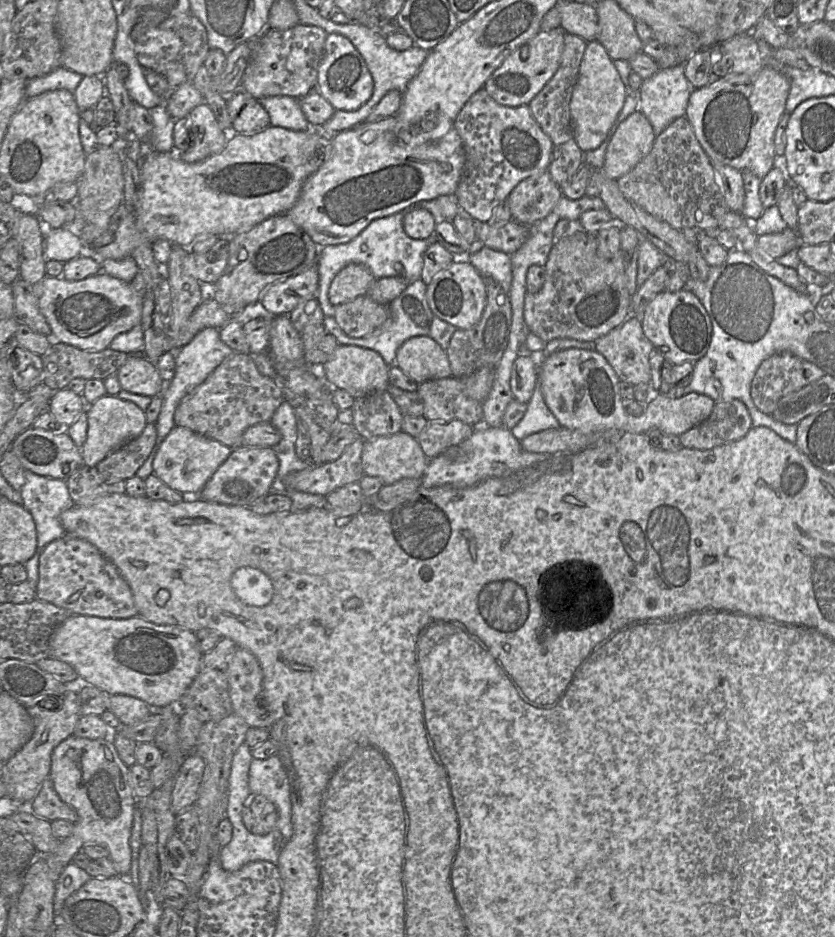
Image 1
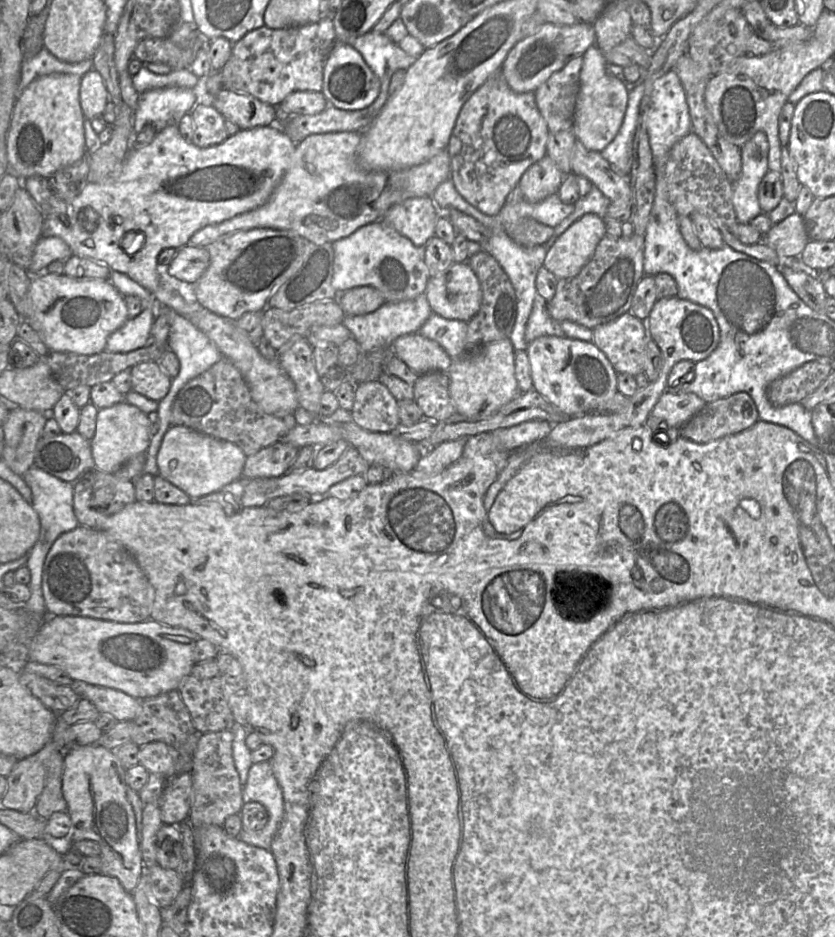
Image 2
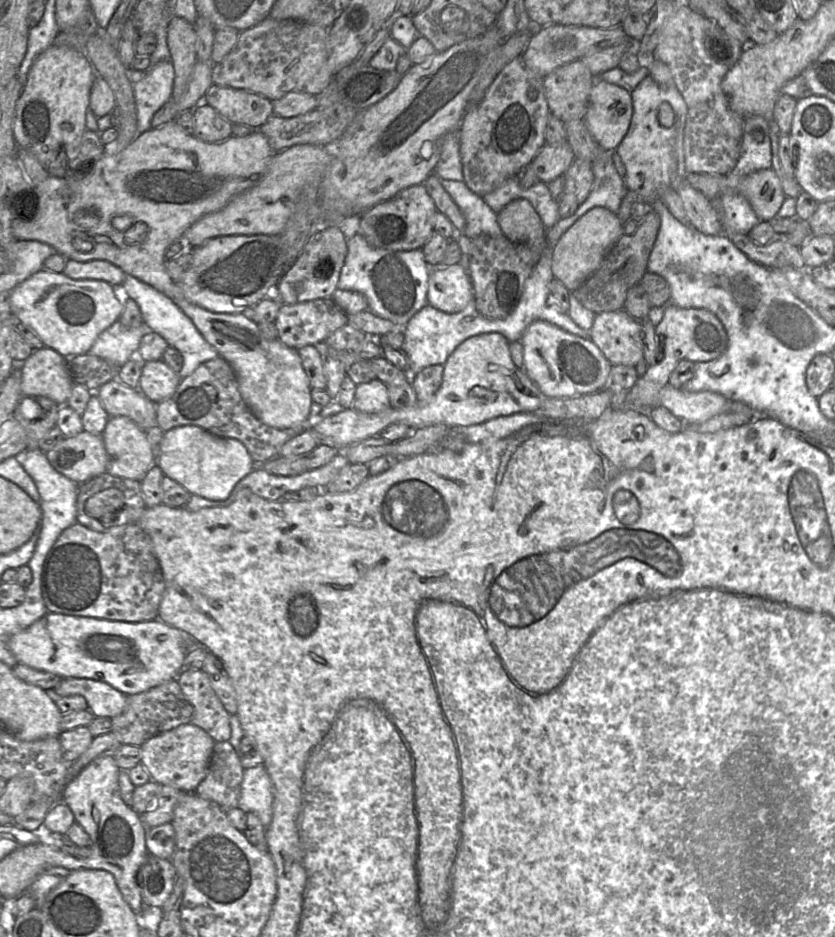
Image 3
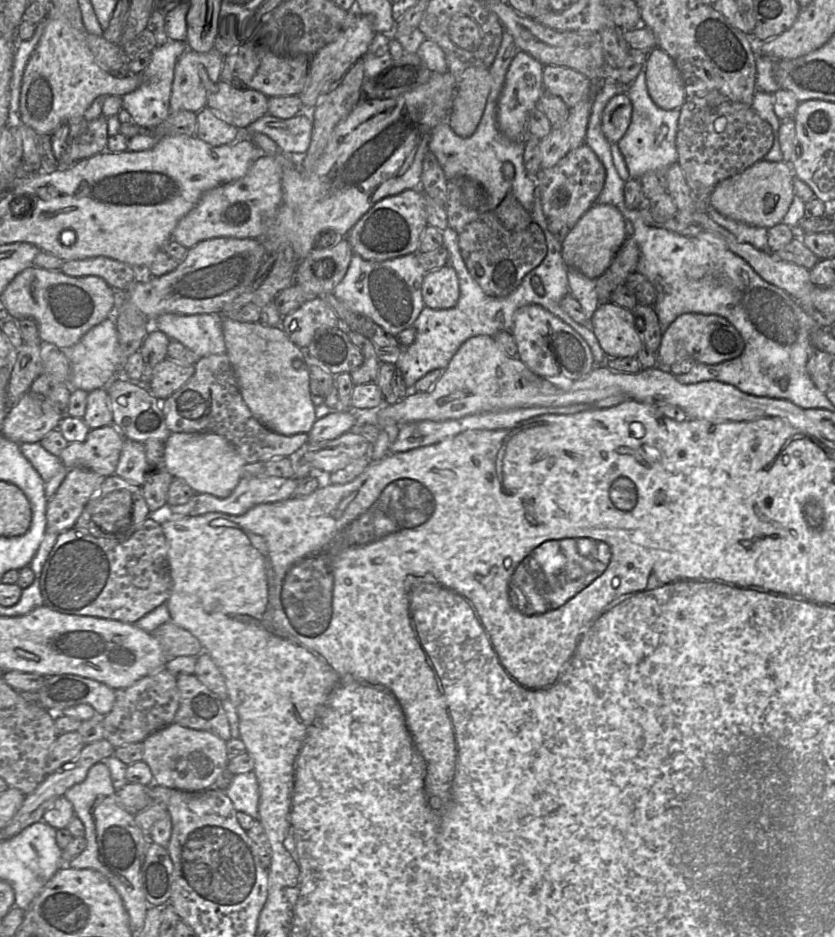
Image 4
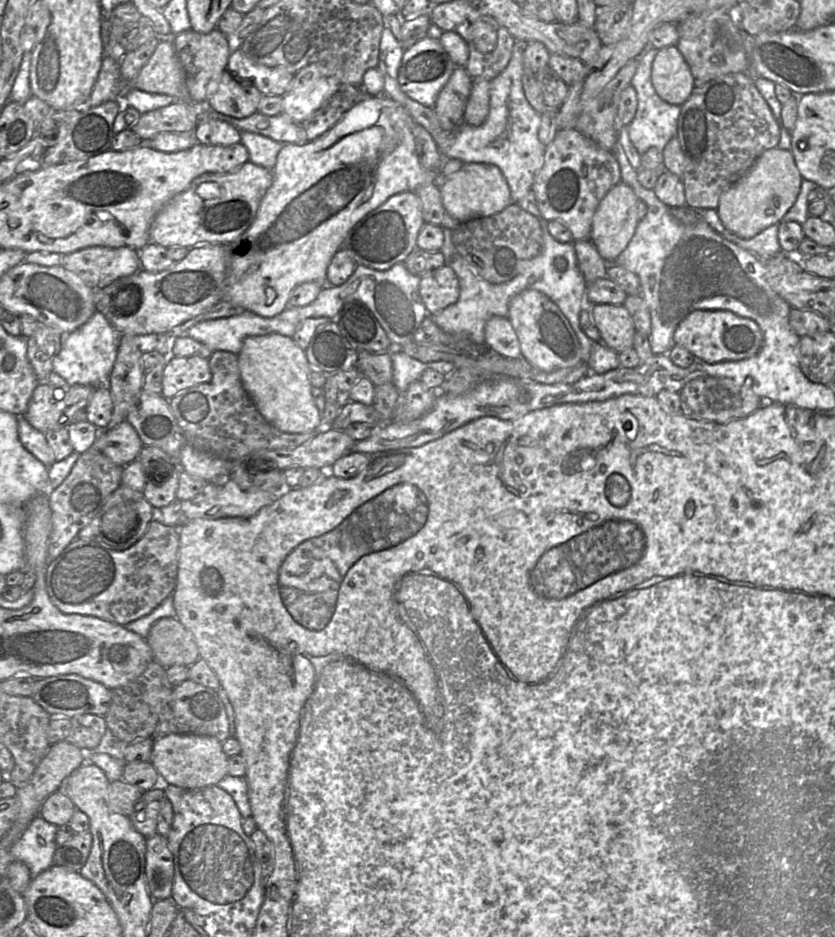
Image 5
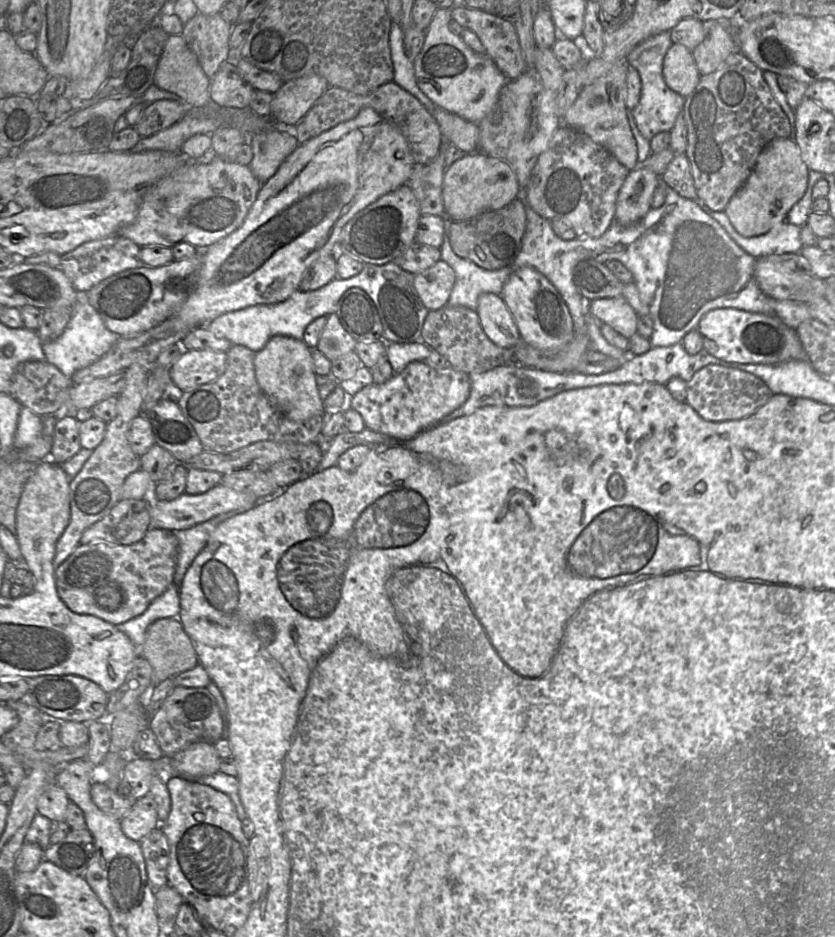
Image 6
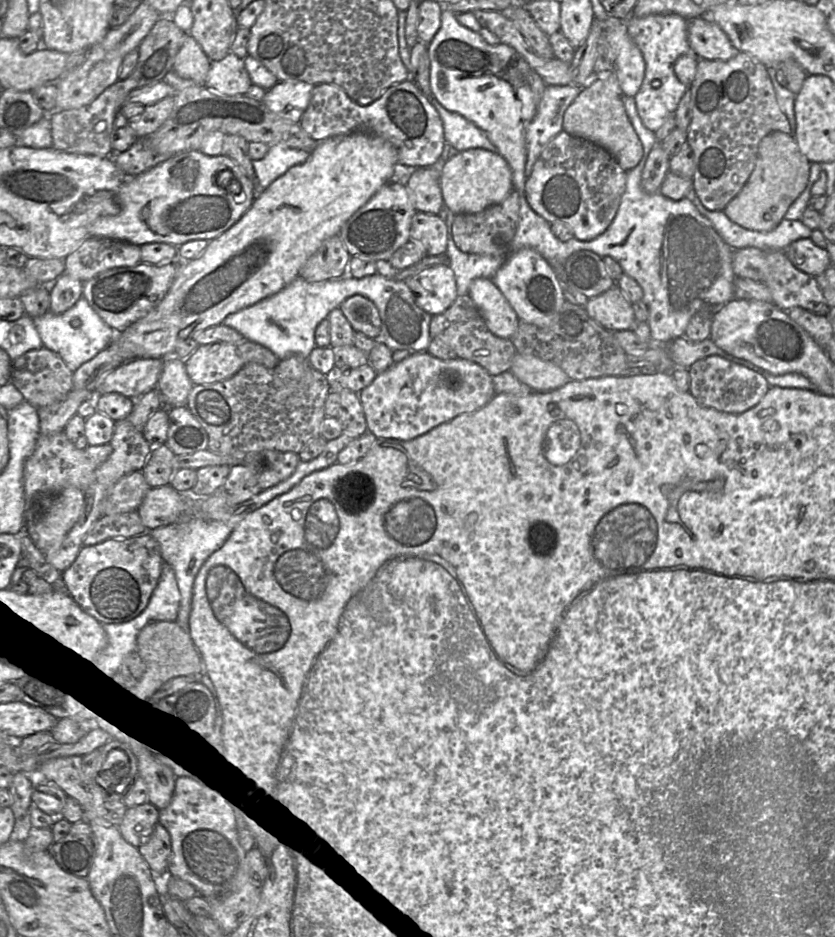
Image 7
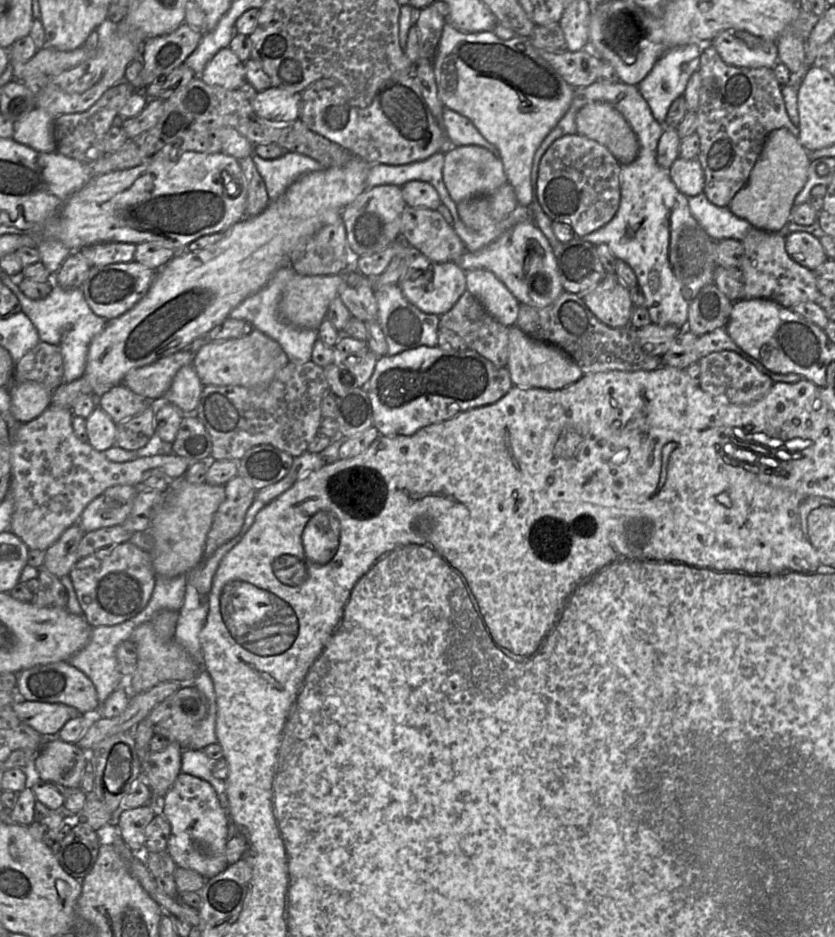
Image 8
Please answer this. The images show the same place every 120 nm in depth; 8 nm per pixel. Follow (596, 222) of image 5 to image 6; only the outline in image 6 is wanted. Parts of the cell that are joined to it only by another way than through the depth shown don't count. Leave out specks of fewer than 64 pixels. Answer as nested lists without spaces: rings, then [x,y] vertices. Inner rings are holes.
[[[648,167],[630,171],[617,195],[614,222],[627,226],[642,219],[651,208],[658,185],[660,177]]]

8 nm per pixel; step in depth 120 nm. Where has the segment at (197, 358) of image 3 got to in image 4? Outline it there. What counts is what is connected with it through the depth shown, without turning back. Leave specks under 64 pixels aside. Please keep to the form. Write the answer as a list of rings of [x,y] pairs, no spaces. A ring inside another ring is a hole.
[[[163,314],[151,321],[151,329],[182,343],[200,358],[226,354],[221,314]]]

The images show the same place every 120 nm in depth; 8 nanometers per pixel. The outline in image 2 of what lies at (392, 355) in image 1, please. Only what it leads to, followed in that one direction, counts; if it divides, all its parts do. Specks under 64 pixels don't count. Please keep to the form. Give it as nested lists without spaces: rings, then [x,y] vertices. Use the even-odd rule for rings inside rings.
[[[425,292],[416,298],[405,301],[385,302],[375,311],[358,316],[345,316],[342,324],[346,326],[363,353],[382,348],[392,348],[398,337],[419,332],[422,325],[432,314]]]

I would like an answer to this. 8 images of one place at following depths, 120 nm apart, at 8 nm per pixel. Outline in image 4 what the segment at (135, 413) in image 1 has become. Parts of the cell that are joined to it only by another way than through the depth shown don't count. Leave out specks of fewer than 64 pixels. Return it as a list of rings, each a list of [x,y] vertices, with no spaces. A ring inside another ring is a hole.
[[[125,439],[115,474],[133,484],[143,486],[148,473],[144,443]]]

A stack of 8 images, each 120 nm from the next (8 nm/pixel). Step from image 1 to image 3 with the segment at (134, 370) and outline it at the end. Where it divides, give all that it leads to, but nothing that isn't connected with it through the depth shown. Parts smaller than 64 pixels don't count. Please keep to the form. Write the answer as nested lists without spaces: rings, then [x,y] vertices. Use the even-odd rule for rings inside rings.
[[[155,360],[143,363],[138,390],[147,399],[158,404],[171,397],[182,378],[164,361]]]

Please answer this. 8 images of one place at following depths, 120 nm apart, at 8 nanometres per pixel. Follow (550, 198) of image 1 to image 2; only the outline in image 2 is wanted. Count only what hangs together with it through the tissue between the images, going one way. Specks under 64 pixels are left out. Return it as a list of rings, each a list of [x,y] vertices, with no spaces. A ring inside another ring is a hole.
[[[546,155],[524,172],[518,185],[525,201],[538,203],[557,194],[564,178],[556,163]]]

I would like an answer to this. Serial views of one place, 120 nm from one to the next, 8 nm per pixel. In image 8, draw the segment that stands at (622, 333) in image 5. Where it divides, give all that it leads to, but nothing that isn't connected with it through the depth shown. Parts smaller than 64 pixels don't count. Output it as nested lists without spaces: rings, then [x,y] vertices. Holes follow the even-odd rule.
[[[606,273],[594,288],[582,295],[582,300],[603,324],[613,328],[630,325],[633,304],[629,289],[616,273]]]

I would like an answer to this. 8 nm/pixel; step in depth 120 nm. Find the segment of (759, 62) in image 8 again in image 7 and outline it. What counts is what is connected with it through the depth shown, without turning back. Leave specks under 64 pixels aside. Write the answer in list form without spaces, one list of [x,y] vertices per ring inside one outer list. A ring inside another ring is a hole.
[[[703,16],[688,21],[687,37],[697,58],[729,60],[739,53],[720,26]]]

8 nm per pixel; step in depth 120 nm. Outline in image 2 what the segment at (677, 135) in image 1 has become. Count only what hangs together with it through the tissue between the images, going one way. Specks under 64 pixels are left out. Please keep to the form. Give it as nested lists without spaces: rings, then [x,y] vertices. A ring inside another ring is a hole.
[[[693,131],[678,141],[670,150],[665,165],[666,188],[669,202],[679,216],[690,217],[694,213],[706,215],[720,231],[724,244],[733,250],[776,267],[788,267],[797,258],[780,257],[765,242],[746,245],[737,237],[737,221],[732,202],[732,183],[721,169],[703,140]]]

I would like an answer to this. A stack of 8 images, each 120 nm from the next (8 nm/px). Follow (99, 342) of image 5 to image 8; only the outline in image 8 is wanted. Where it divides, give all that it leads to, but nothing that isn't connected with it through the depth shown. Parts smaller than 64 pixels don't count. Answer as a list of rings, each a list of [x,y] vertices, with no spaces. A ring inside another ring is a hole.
[[[5,275],[2,277],[2,283],[17,296],[22,311],[37,329],[40,341],[53,344],[60,349],[64,362],[64,383],[82,377],[90,343],[107,324],[107,320],[91,310],[84,298],[82,288],[63,289],[53,283],[51,292],[45,298],[33,300],[20,291],[18,279]]]

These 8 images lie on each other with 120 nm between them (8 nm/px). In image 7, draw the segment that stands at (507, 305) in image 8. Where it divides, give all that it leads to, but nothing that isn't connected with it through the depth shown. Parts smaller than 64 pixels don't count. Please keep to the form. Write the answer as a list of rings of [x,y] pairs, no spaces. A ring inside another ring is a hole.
[[[476,278],[469,286],[473,300],[487,328],[496,336],[512,339],[519,318],[491,278]]]

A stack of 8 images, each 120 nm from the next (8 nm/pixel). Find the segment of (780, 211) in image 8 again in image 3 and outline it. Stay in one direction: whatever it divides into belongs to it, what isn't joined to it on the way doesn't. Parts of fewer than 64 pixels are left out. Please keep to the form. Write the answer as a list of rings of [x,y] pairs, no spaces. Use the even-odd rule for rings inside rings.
[[[772,168],[743,176],[736,191],[748,200],[757,217],[766,222],[777,216],[786,199],[781,182]]]

